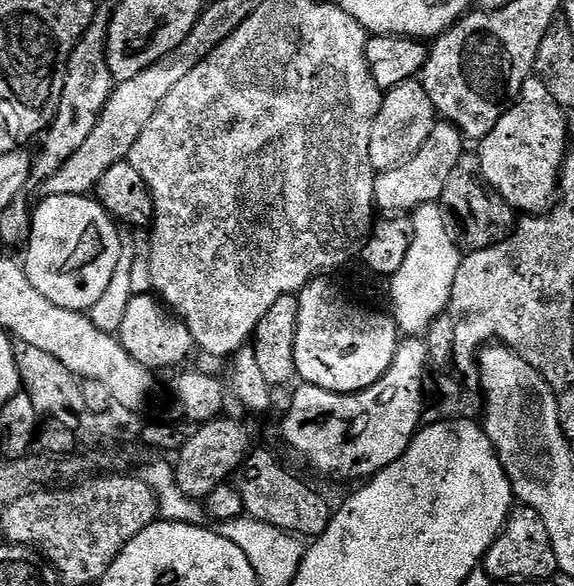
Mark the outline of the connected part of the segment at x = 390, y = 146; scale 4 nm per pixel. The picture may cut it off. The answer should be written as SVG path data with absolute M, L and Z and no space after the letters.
M409 80L387 91L380 102L380 111L374 114L368 128L368 164L373 171L389 170L412 158L426 142L438 115L423 81Z

